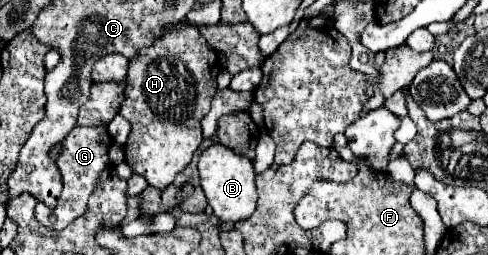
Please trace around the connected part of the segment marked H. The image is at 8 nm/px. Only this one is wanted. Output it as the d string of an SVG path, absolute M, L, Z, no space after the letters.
M178 25L160 37L154 45L140 49L140 53L128 63L128 79L130 87L126 87L126 99L120 107L120 115L128 119L132 125L130 137L124 145L126 163L134 173L142 175L148 185L156 189L166 189L174 177L188 167L194 151L202 143L200 121L210 111L210 101L216 93L216 73L218 73L218 55L216 51L202 39L194 25Z

